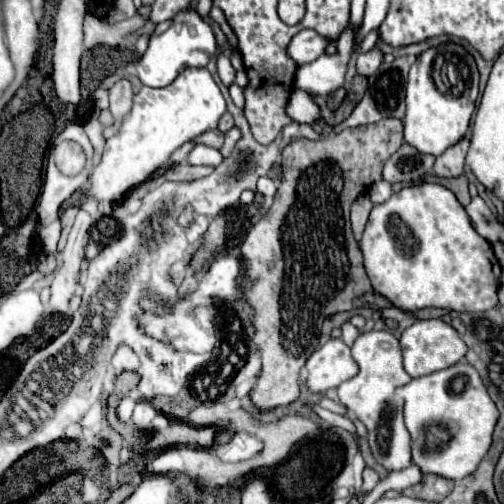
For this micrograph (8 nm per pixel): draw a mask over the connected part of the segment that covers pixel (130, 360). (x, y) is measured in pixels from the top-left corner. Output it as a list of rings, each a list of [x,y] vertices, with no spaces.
[[[128,346],[118,348],[116,358],[112,358],[112,370],[114,370],[114,374],[126,372],[126,370],[138,370],[138,358],[132,354],[132,350]]]

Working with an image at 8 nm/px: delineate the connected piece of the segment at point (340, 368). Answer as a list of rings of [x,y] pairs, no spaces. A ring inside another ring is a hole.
[[[330,338],[324,346],[314,350],[306,360],[306,370],[306,386],[314,394],[324,394],[330,388],[338,388],[344,380],[358,374],[350,348],[340,338]]]

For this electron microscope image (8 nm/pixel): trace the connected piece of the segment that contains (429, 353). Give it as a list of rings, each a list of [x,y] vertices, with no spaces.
[[[440,318],[416,320],[412,326],[408,326],[402,332],[400,344],[402,344],[402,352],[404,352],[404,368],[412,378],[426,376],[426,374],[448,368],[448,366],[460,362],[468,350],[468,346],[460,338],[460,334],[448,322],[444,322]]]

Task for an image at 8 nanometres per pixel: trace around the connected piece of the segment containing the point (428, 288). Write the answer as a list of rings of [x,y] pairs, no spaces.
[[[424,182],[418,186],[408,186],[392,194],[386,202],[376,204],[362,234],[360,248],[372,288],[388,298],[396,308],[448,308],[454,312],[484,312],[498,304],[496,292],[500,280],[500,264],[494,256],[492,244],[476,234],[454,192],[440,184]]]

